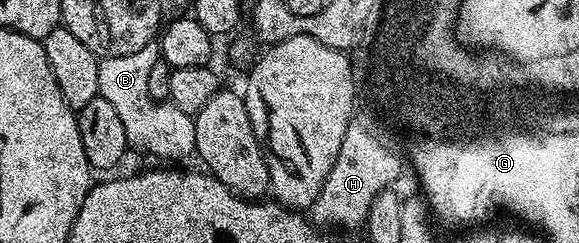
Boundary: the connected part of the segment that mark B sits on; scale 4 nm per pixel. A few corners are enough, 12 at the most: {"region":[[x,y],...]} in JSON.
{"region":[[157,41],[99,61],[99,97],[127,143],[164,160],[196,152],[195,122],[148,93]]}

